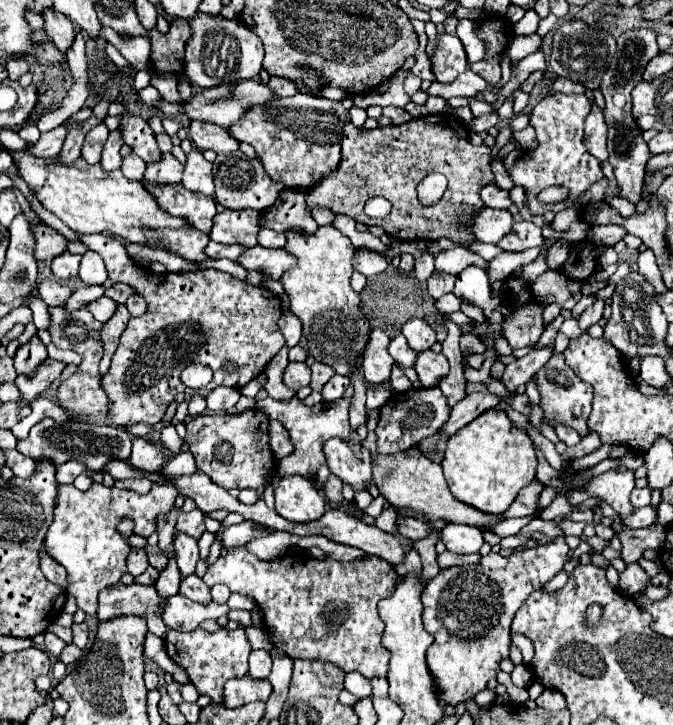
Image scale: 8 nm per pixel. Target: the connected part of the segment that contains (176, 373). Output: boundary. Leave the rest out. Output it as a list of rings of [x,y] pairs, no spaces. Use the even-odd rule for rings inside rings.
[[[104,234],[76,236],[104,258],[108,276],[114,282],[130,284],[148,302],[148,312],[144,316],[128,320],[112,356],[110,370],[102,376],[102,388],[110,402],[110,426],[126,428],[138,422],[158,424],[174,398],[186,392],[180,382],[180,372],[192,362],[208,364],[214,372],[212,382],[204,390],[206,396],[216,386],[242,388],[260,376],[272,356],[286,344],[276,324],[282,310],[270,290],[236,280],[218,270],[154,274],[136,266],[118,238]],[[228,362],[236,364],[234,372],[226,370],[224,364]]]

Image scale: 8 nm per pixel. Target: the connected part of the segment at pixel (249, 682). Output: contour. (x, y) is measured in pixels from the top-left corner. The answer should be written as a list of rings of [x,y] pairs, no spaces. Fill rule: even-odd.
[[[248,674],[242,678],[232,678],[224,684],[224,706],[226,708],[240,708],[248,702],[268,700],[268,694],[272,692],[272,686],[268,680],[256,680]]]

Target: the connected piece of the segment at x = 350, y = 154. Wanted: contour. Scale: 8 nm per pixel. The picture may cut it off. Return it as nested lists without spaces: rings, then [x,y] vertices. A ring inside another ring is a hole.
[[[430,114],[424,118],[410,120],[406,124],[394,126],[394,128],[376,128],[376,130],[362,130],[352,126],[350,122],[344,126],[342,136],[342,158],[338,168],[322,178],[316,186],[308,190],[306,204],[308,206],[326,206],[330,210],[338,210],[338,214],[346,214],[362,224],[374,224],[380,226],[388,236],[400,242],[412,242],[412,240],[436,240],[436,238],[450,238],[456,242],[472,242],[472,232],[464,228],[460,222],[468,220],[468,214],[472,210],[478,210],[484,206],[480,202],[480,190],[494,182],[494,174],[490,170],[490,148],[486,144],[474,146],[468,140],[468,128],[454,118],[452,114]],[[430,172],[442,172],[448,178],[448,188],[438,204],[434,206],[420,206],[416,198],[416,184]],[[372,196],[382,196],[392,204],[392,210],[386,218],[368,218],[364,214],[364,204]]]

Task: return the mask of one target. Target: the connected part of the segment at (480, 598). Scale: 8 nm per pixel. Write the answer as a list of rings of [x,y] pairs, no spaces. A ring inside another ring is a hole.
[[[560,536],[552,544],[514,552],[510,556],[490,552],[488,556],[482,556],[478,564],[444,568],[436,578],[428,582],[428,586],[422,592],[424,626],[434,636],[434,644],[426,652],[426,662],[430,676],[436,682],[436,694],[440,698],[440,704],[456,706],[460,702],[466,702],[468,698],[474,698],[480,690],[486,688],[488,680],[494,678],[496,672],[500,670],[498,662],[502,658],[508,658],[510,624],[516,610],[532,594],[532,590],[542,588],[552,576],[556,576],[566,564],[566,560],[568,560],[568,546],[564,542],[564,536]]]

